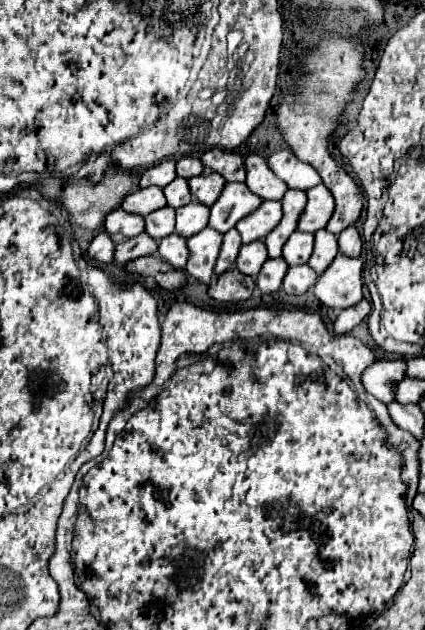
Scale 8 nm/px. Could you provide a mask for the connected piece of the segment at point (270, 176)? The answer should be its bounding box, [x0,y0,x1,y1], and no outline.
[245,154,287,200]

